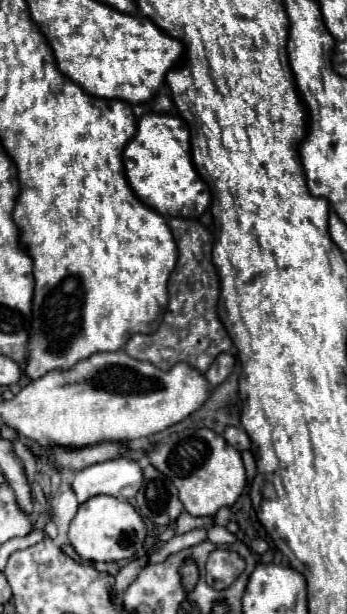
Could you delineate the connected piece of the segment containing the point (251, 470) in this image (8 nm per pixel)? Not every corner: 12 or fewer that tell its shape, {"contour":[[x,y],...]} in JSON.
{"contour":[[250,450],[241,456],[247,482],[251,484],[257,472],[255,458]]}

